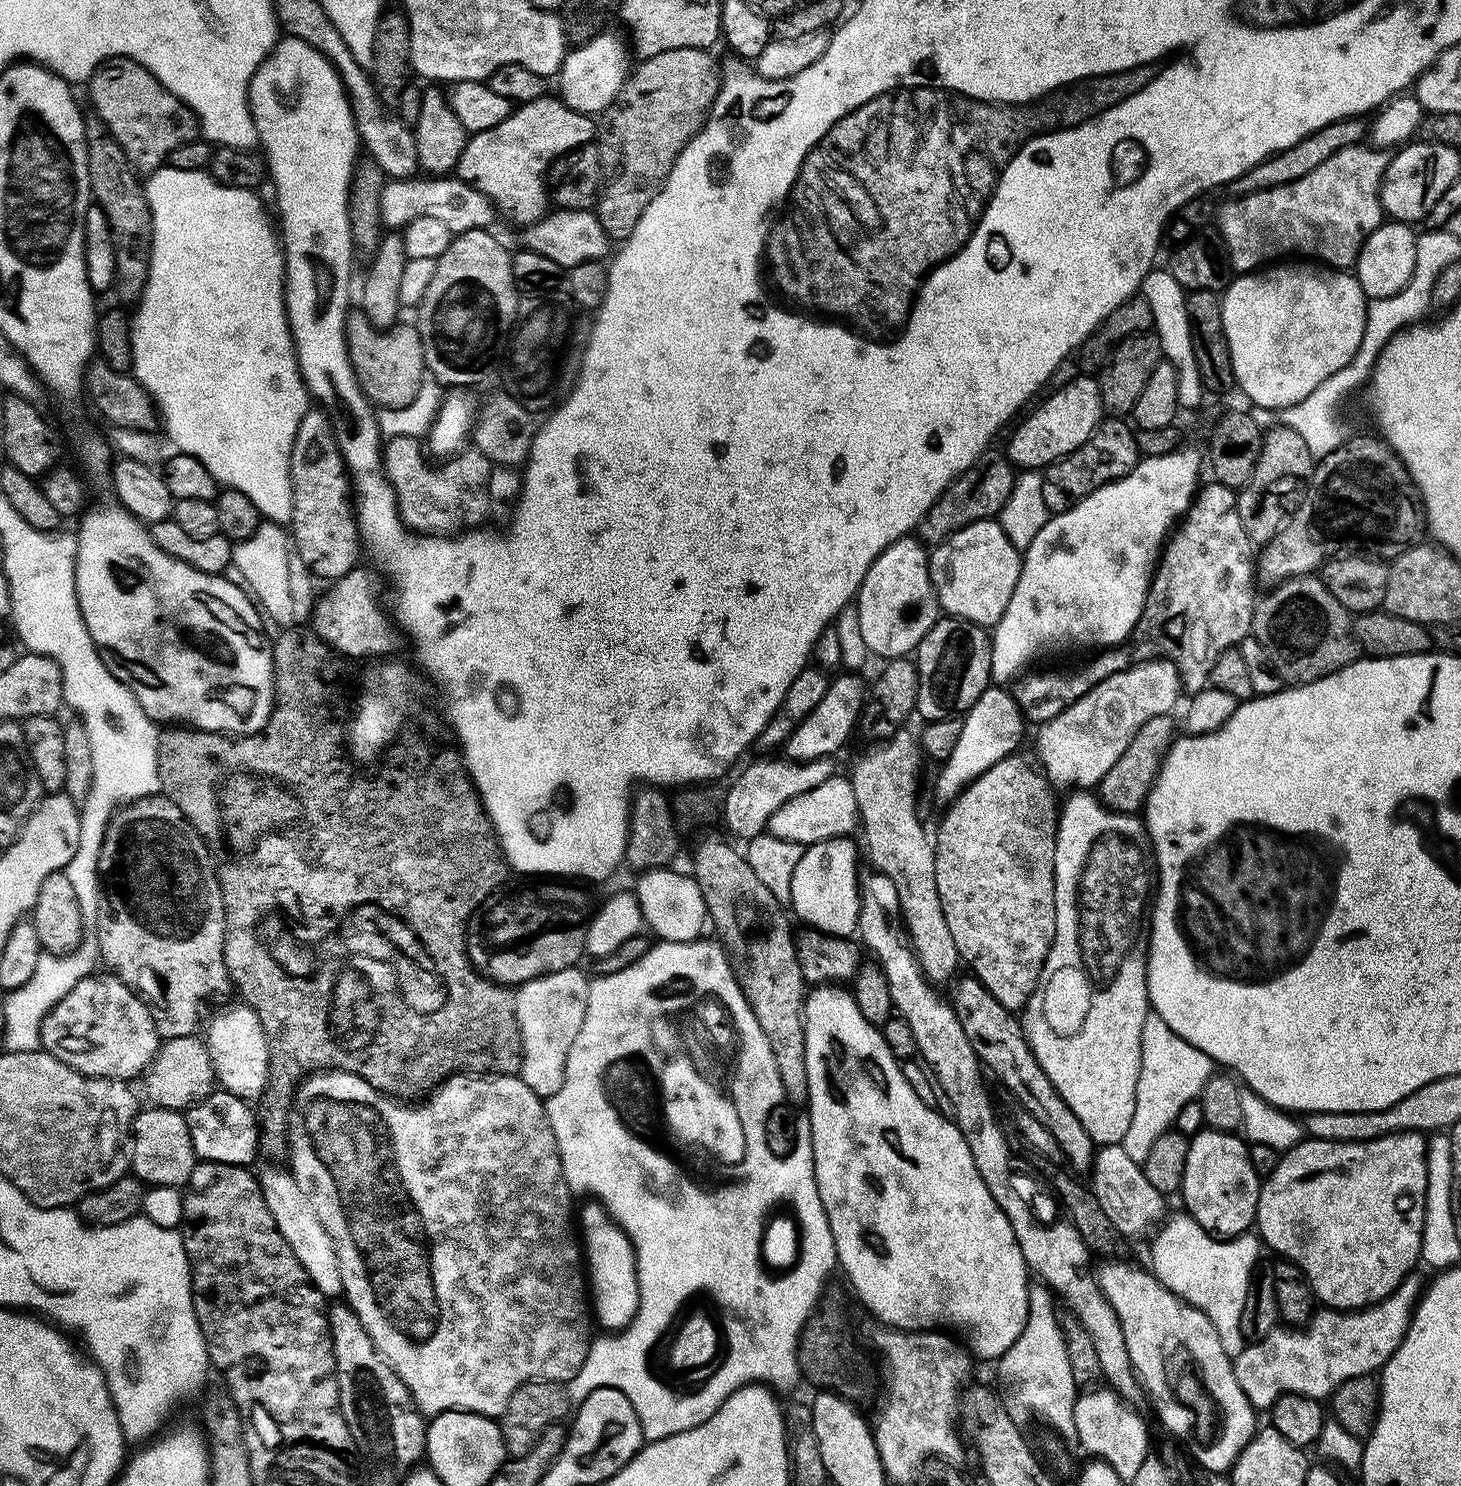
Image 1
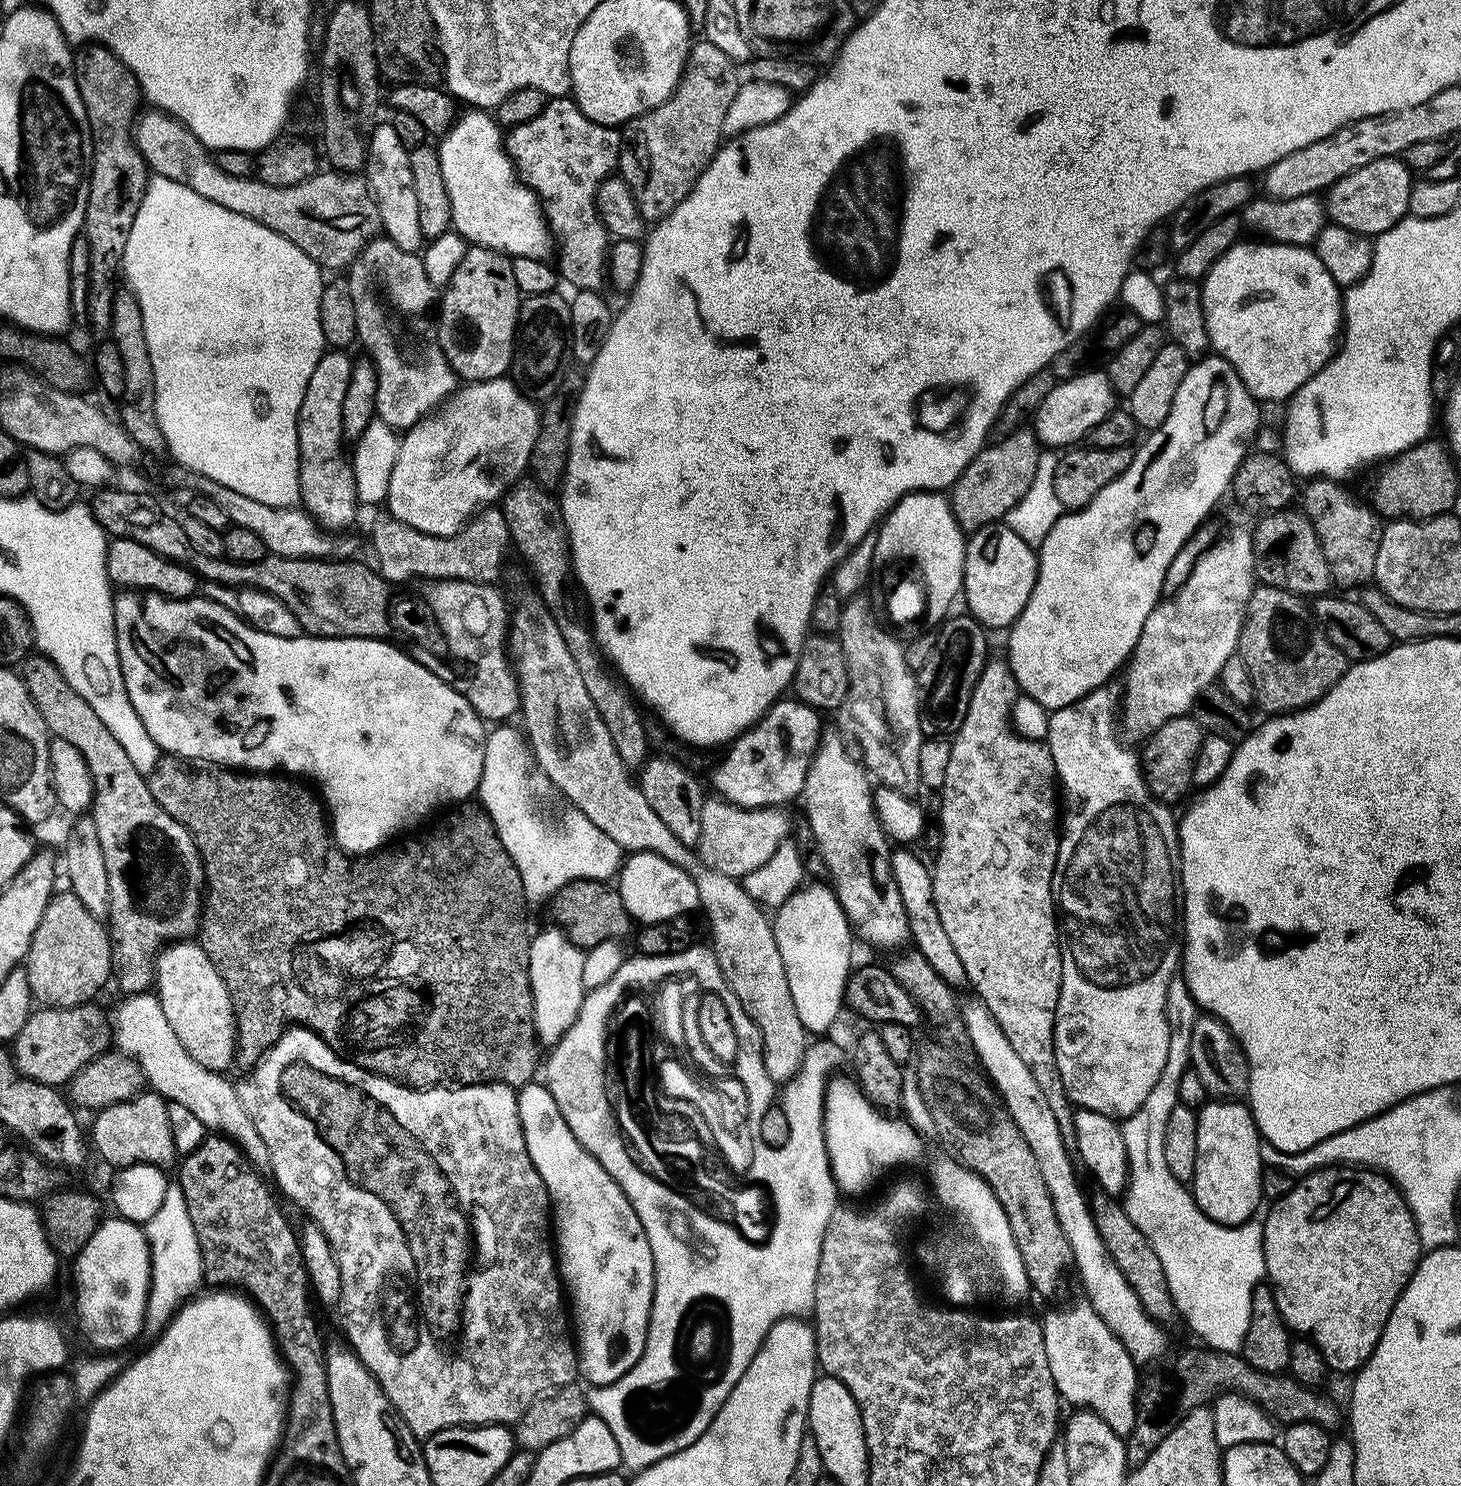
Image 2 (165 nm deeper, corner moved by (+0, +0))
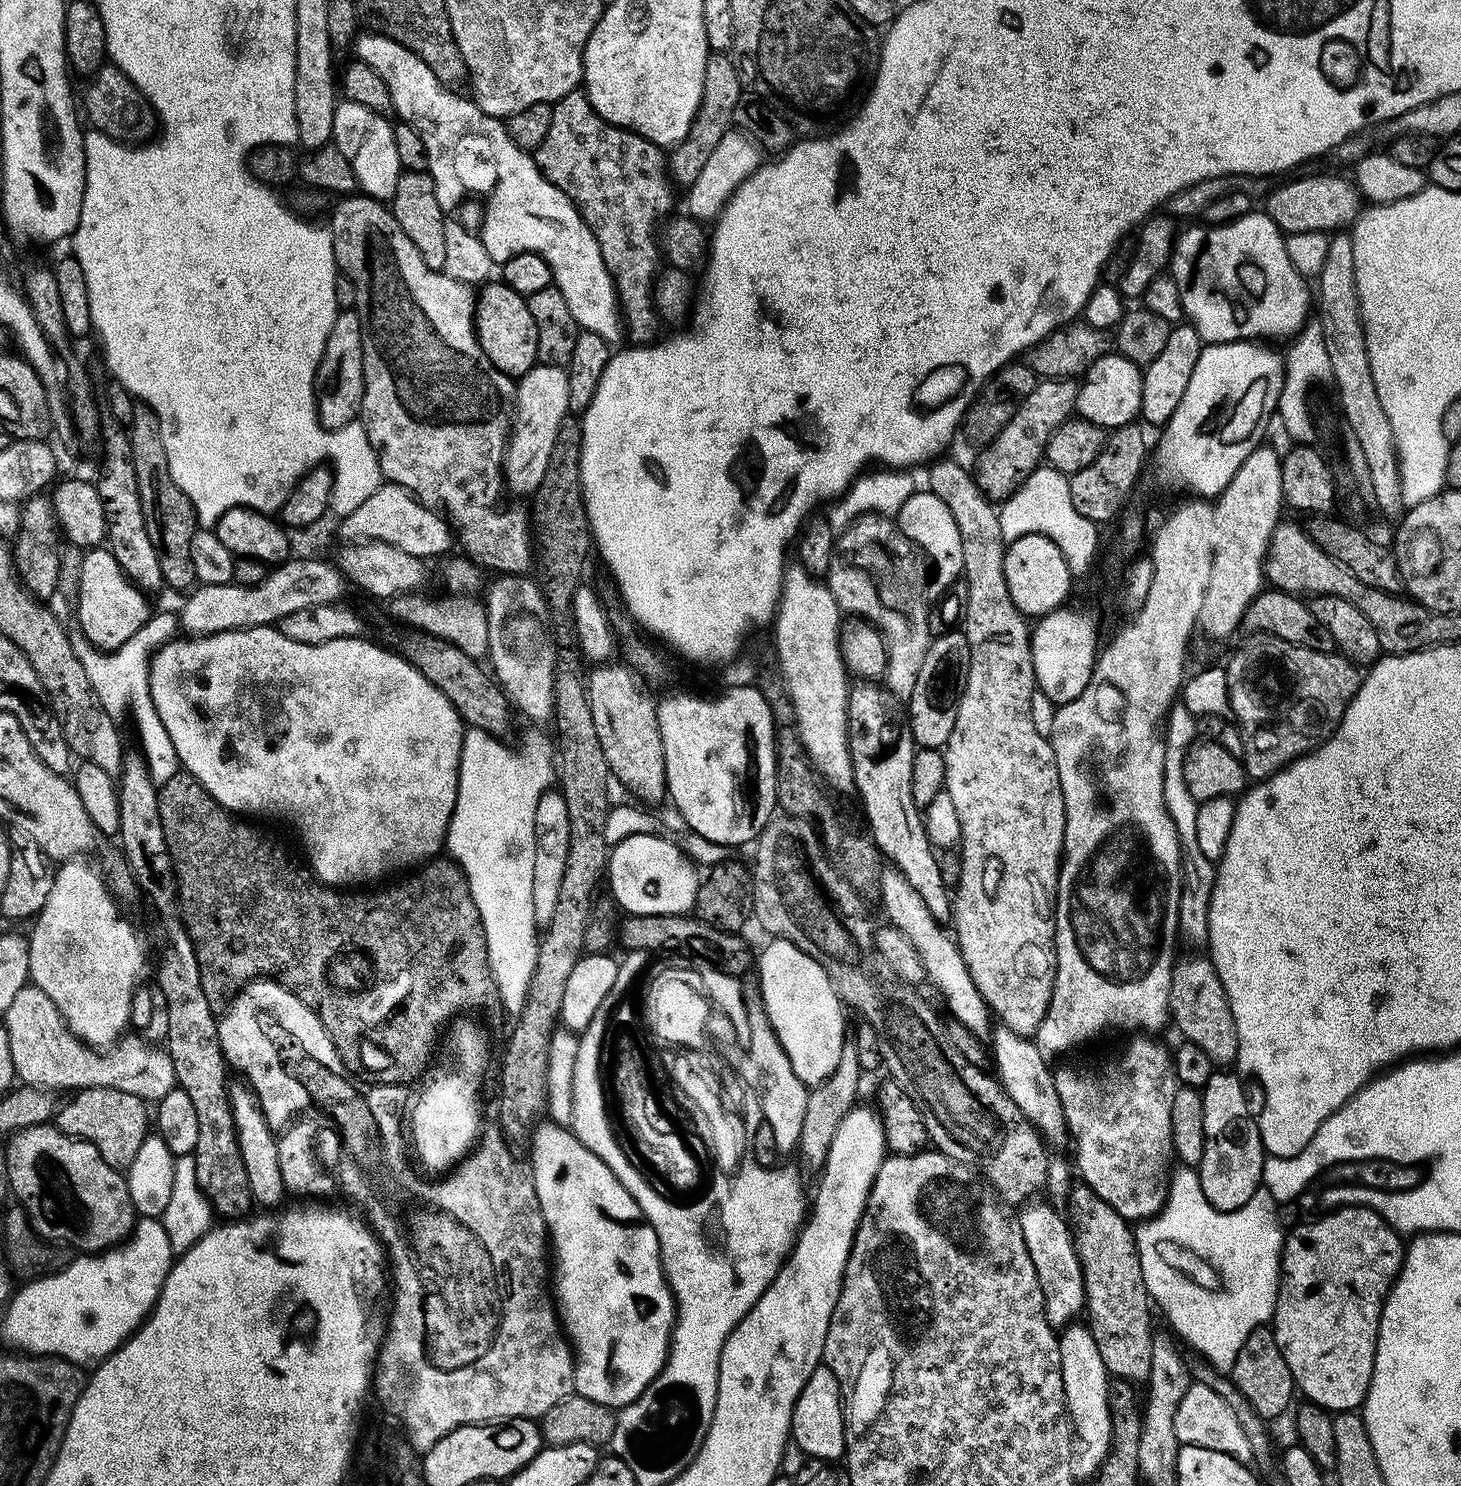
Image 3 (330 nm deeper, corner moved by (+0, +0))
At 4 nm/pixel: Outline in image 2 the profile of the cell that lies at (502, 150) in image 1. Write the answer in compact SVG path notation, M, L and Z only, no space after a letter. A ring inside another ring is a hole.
M571 95L557 96L549 99L548 105L542 110L542 114L537 114L535 118L530 118L530 122L522 122L522 126L514 126L510 129L506 136L506 151L508 157L512 159L512 164L516 168L516 174L520 177L523 183L527 184L542 201L544 209L544 218L548 222L551 235L554 237L555 243L560 248L560 264L558 263L558 272L561 277L564 276L573 284L572 288L579 289L603 289L603 284L606 284L606 265L609 263L610 235L603 224L599 211L596 209L596 192L604 180L607 180L617 171L620 162L620 149L622 147L622 132L619 127L610 124L599 124L590 118L586 118L586 114L582 114L582 110L576 105L576 101Z

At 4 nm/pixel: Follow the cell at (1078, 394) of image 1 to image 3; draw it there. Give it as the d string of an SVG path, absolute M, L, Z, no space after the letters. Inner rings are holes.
M1109 354L1098 358L1098 362L1094 362L1094 366L1090 366L1079 381L1075 415L1105 430L1133 423L1140 416L1143 377L1141 365L1130 362L1125 356Z

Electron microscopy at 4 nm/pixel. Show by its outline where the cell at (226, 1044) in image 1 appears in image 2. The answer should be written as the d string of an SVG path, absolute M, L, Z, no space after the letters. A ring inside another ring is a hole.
M185 938L160 949L154 961L154 992L160 999L167 1021L178 1034L178 1039L198 1063L218 1073L227 1070L232 1060L234 1064L238 1049L236 1047L236 1012L232 1009L232 995L226 990L226 982L222 982L218 970L212 965L206 950L199 942Z

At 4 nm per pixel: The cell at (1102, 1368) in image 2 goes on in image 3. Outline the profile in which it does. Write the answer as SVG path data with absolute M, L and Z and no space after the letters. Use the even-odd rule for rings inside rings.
M1028 1202L1019 1209L1018 1223L1022 1238L1026 1238L1026 1250L1030 1250L1030 1262L1038 1274L1038 1286L1042 1286L1046 1318L1053 1328L1060 1330L1069 1322L1075 1321L1085 1307L1083 1270L1076 1253L1074 1232L1069 1221L1059 1216L1051 1203Z

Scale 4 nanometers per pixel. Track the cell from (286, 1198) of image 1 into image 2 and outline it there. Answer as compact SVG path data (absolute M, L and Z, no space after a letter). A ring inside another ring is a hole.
M155 993L127 995L114 1014L114 1030L117 1049L136 1061L147 1085L153 1091L166 1100L179 1102L193 1111L205 1129L234 1140L257 1168L269 1165L269 1150L247 1114L235 1083L226 1079L223 1073L211 1071L193 1058L167 1021L160 999Z

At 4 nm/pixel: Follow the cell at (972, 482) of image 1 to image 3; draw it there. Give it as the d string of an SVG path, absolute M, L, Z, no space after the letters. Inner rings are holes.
M1041 379L1034 386L1034 390L1030 390L1030 394L1026 394L1026 398L1018 406L1018 410L1014 410L1014 418L1010 418L1010 422L1006 422L1006 426L1002 426L1002 434L998 434L998 438L994 438L994 442L983 445L979 449L980 457L976 460L974 475L976 477L976 485L984 491L984 495L989 500L1003 502L1008 499L1020 487L1023 481L1042 464L1054 430L1058 430L1058 426L1062 426L1062 422L1066 422L1073 415L1077 398L1078 384L1075 379Z

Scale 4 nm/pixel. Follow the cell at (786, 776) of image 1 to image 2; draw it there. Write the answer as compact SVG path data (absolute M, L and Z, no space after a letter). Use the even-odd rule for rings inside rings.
M723 798L705 799L700 811L697 856L711 869L742 880L766 864L781 843L791 835L792 820L787 812L780 806L751 809L738 807Z

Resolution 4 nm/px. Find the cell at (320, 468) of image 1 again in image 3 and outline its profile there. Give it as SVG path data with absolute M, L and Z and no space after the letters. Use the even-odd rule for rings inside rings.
M342 310L330 326L324 353L316 371L316 413L322 427L335 430L360 416L364 397L362 366L362 322L354 310Z

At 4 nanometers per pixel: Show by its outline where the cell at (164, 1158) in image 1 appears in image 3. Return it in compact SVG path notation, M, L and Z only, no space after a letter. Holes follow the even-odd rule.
M81 1088L73 1100L59 1105L54 1117L55 1127L67 1136L90 1142L106 1158L111 1168L126 1170L134 1162L142 1142L150 1135L150 1108L145 1101L123 1090Z

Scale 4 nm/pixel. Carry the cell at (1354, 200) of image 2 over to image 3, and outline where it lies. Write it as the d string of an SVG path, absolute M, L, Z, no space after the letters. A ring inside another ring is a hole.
M1312 174L1278 187L1270 193L1265 213L1286 234L1323 232L1329 233L1345 229L1355 223L1362 207L1362 195L1351 179L1332 174Z

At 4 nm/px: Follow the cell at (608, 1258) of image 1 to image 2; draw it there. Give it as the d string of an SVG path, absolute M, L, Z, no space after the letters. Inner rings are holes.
M533 1080L528 1084L524 1084L517 1091L516 1101L518 1102L519 1121L522 1122L523 1138L526 1139L531 1161L534 1162L538 1174L542 1175L542 1180L546 1182L548 1190L550 1220L554 1225L554 1251L558 1261L562 1287L566 1293L567 1303L570 1305L570 1316L574 1321L574 1343L578 1349L579 1371L582 1373L582 1376L589 1380L589 1385L613 1384L618 1382L618 1378L622 1378L622 1374L626 1374L636 1365L638 1358L642 1358L642 1350L646 1346L646 1334L648 1333L648 1323L652 1313L652 1295L654 1294L654 1282L656 1281L654 1278L654 1258L650 1250L650 1242L646 1238L646 1230L642 1226L634 1206L628 1201L626 1194L618 1186L618 1182L614 1182L614 1178L610 1178L609 1172L575 1138L573 1131L570 1130L569 1124L565 1120L565 1116L558 1108L557 1100L550 1094L545 1083Z

